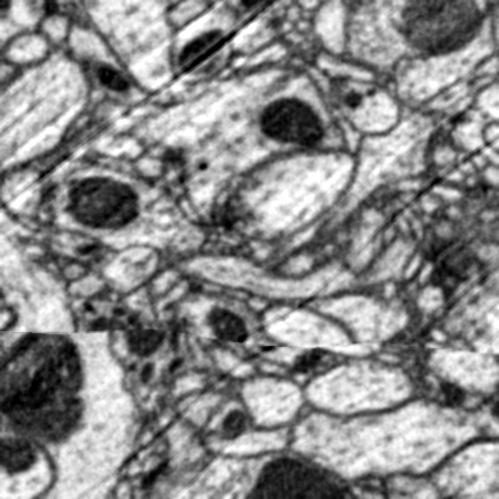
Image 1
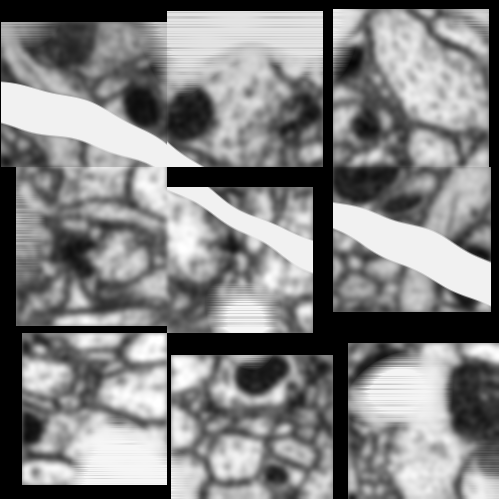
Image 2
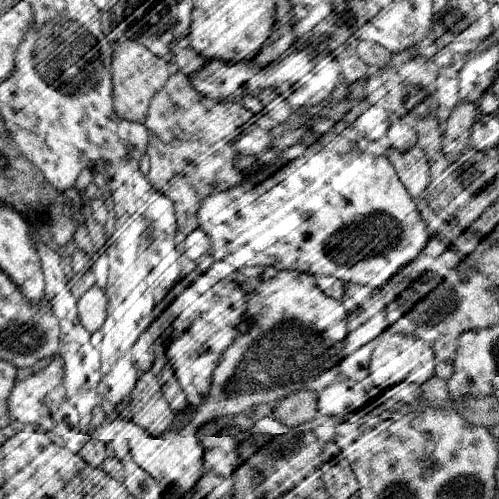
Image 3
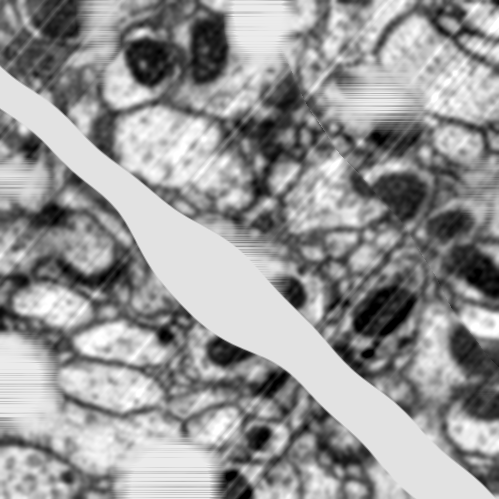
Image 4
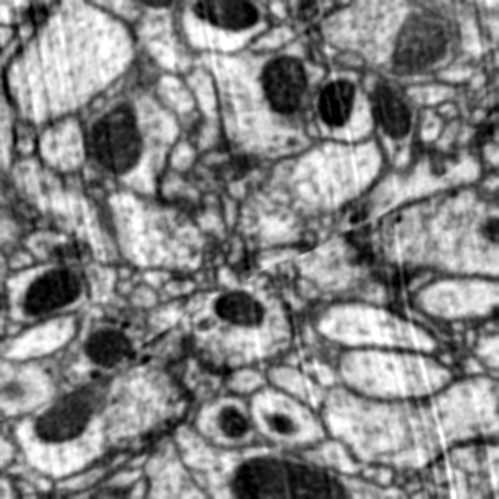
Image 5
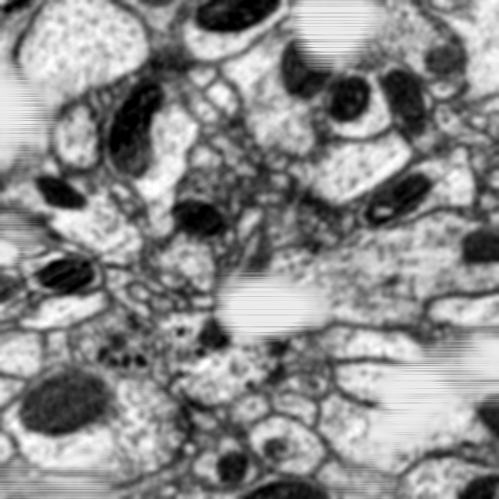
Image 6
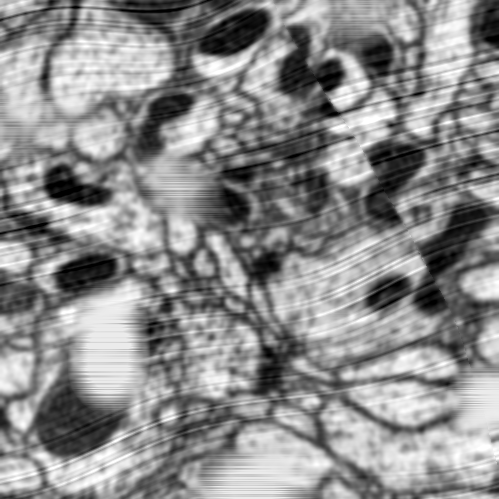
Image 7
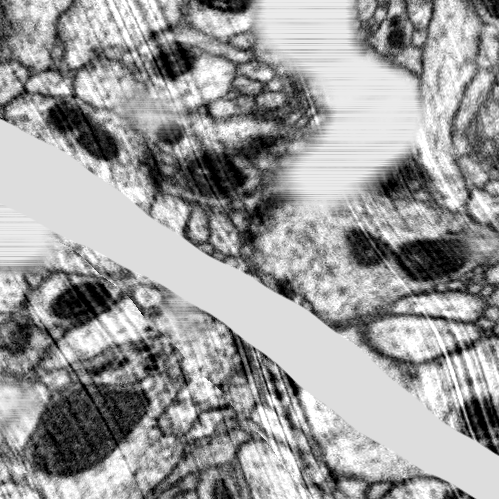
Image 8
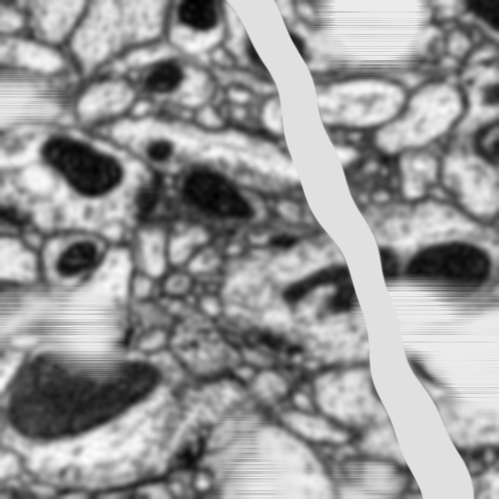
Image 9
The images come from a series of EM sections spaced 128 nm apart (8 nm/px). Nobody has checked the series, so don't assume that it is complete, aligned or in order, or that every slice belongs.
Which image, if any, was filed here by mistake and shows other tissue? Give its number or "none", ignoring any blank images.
3

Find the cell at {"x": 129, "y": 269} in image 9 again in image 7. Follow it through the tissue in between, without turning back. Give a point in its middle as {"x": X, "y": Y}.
{"x": 132, "y": 296}

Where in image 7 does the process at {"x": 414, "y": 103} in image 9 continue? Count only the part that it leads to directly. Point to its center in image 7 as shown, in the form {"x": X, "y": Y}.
{"x": 348, "y": 163}

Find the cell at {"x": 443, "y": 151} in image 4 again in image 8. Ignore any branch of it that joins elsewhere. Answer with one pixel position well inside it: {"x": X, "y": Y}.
{"x": 108, "y": 82}

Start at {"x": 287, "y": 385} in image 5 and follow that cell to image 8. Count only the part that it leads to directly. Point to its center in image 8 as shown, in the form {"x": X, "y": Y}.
{"x": 269, "y": 421}

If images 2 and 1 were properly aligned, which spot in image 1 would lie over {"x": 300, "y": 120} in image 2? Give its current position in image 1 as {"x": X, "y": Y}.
{"x": 174, "y": 135}

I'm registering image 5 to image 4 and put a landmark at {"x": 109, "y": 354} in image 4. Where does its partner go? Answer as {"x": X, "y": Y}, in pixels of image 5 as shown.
{"x": 377, "y": 339}

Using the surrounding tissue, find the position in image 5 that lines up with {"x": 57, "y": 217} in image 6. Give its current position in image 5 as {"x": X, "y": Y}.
{"x": 47, "y": 212}

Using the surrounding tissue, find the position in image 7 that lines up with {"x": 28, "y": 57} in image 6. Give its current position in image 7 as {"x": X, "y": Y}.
{"x": 45, "y": 84}

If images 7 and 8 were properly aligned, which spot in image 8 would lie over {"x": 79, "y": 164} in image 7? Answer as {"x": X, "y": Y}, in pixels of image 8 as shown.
{"x": 76, "y": 113}

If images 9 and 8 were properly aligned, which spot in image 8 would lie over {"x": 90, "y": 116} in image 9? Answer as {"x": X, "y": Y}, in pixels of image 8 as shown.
{"x": 97, "y": 91}

